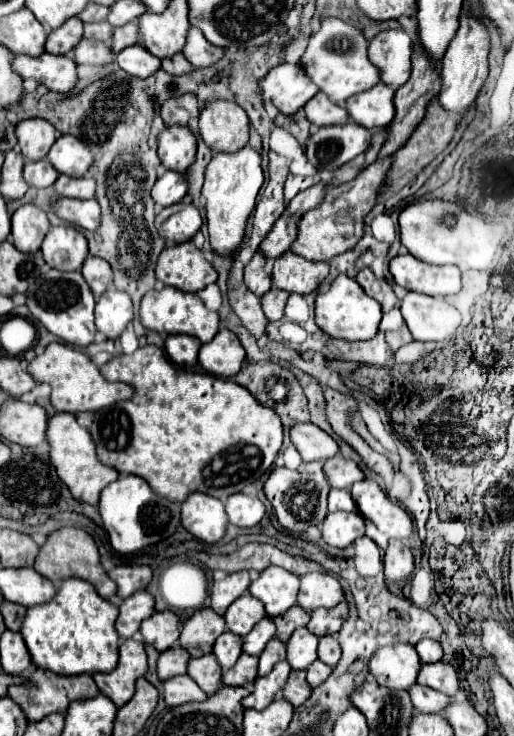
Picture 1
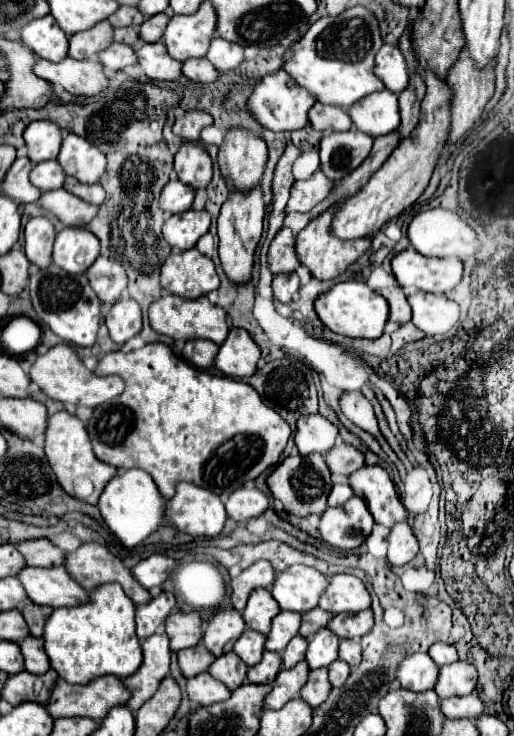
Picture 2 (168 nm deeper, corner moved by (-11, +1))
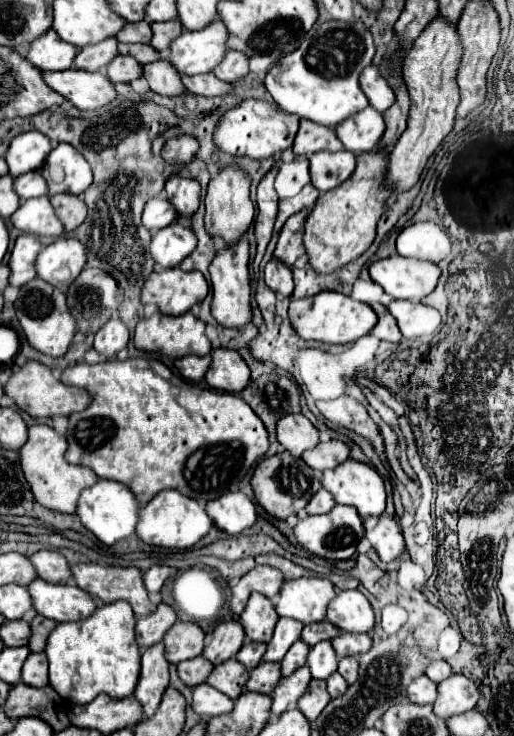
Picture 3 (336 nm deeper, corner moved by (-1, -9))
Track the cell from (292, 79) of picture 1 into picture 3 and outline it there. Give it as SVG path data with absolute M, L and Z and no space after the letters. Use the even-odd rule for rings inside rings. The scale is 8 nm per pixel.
M245 99L221 117L215 129L215 145L231 155L263 159L263 157L273 157L275 153L291 147L297 129L299 129L299 117L283 111L275 101Z

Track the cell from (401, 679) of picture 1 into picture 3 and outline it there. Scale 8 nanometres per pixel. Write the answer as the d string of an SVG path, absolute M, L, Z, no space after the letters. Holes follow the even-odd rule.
M421 675L409 683L407 697L411 703L417 703L417 705L433 703L433 699L437 697L437 685L427 675Z

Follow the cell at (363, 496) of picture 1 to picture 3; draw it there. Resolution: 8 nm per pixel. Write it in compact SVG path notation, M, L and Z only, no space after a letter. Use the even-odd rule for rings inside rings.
M347 459L341 467L325 471L321 483L337 503L355 507L363 519L385 513L385 485L371 465Z

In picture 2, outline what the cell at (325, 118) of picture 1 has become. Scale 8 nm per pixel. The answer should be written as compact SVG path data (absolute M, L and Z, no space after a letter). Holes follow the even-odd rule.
M315 103L311 107L311 127L319 133L333 133L333 131L349 131L353 127L351 117L335 105Z

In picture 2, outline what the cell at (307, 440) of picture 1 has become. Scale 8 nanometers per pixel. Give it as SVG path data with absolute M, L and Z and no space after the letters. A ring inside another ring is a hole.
M309 413L299 417L295 429L295 445L301 455L309 453L325 453L335 445L337 427L321 417L319 413Z

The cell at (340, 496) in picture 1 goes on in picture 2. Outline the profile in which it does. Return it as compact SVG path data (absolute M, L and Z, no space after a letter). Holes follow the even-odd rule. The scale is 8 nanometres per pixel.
M341 483L341 485L333 485L331 489L331 495L327 497L327 505L329 507L337 507L337 505L343 505L349 497L353 495L351 487L347 483Z

